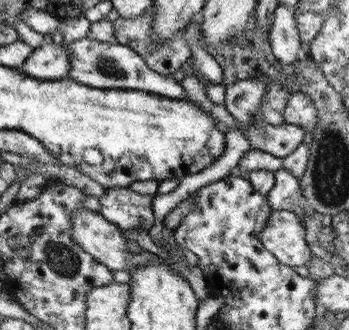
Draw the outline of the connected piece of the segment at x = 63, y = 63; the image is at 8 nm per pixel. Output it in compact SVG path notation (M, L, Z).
M44 42L34 48L16 69L40 80L67 79L69 70L67 42Z

